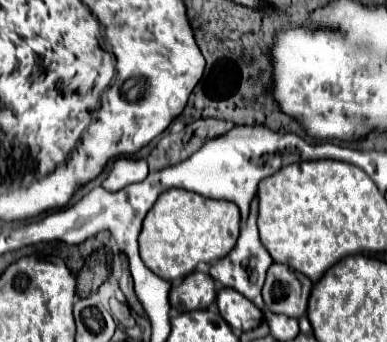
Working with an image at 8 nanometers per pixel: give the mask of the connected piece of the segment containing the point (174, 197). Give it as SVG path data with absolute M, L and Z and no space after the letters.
M185 189L165 191L147 213L139 235L143 263L159 277L177 283L187 273L193 273L199 263L215 263L223 259L237 243L241 231L239 207L231 201L205 199Z

